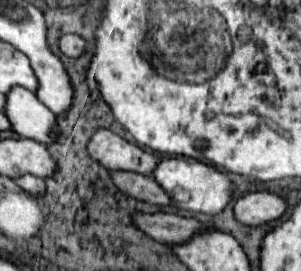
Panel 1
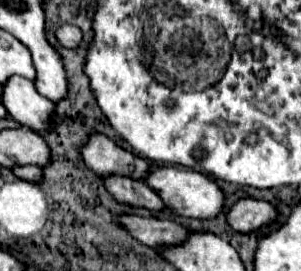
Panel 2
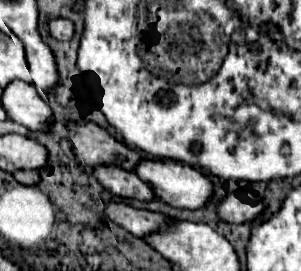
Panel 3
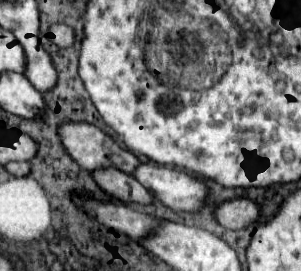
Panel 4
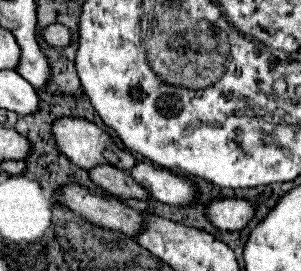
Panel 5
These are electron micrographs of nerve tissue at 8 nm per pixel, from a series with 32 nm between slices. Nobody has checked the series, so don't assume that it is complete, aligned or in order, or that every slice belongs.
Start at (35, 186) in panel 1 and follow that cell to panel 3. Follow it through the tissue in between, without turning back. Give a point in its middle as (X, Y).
(23, 176)

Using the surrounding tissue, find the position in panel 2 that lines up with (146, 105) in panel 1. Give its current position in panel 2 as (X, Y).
(144, 113)

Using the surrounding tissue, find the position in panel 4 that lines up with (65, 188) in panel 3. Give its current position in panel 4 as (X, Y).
(61, 182)

